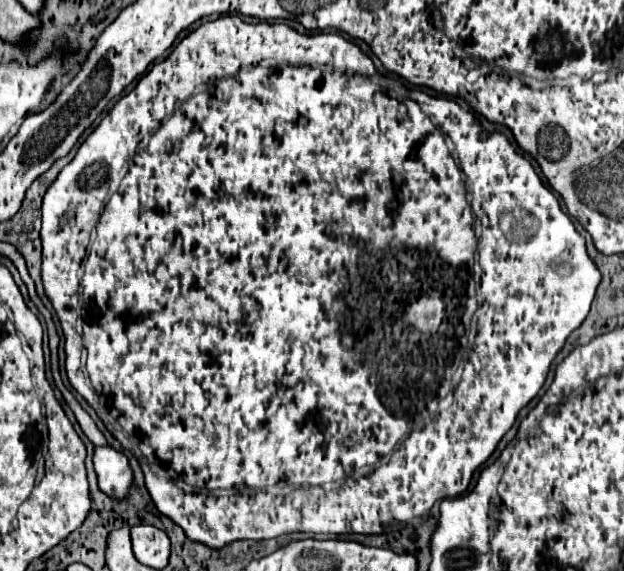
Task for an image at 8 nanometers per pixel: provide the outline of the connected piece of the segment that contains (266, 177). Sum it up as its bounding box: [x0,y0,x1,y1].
[40,16,600,550]

